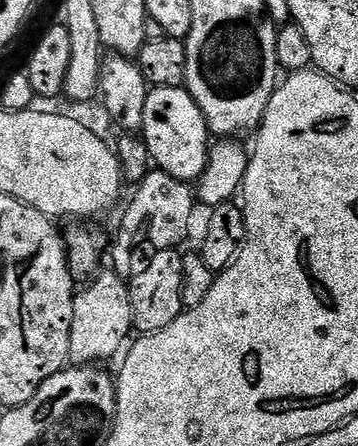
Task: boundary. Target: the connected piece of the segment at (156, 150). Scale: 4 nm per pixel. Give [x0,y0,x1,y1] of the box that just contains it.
[140,87,212,183]

